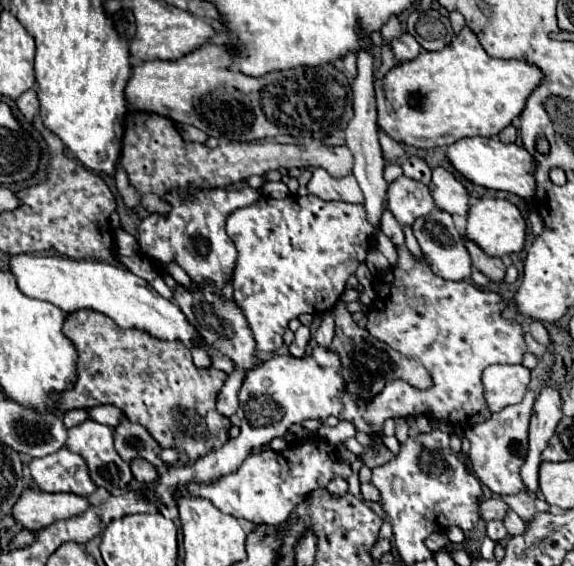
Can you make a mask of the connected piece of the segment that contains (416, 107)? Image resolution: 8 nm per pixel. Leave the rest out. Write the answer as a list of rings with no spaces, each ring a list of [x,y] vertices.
[[[463,27],[463,31],[445,49],[421,51],[417,59],[399,63],[383,79],[377,79],[381,97],[385,97],[385,103],[381,103],[377,109],[377,123],[381,131],[385,131],[391,139],[421,149],[433,149],[439,145],[449,147],[465,137],[495,137],[523,111],[525,99],[539,85],[539,81],[541,71],[535,65],[519,59],[505,61],[489,57],[481,47],[477,35],[469,27]]]

